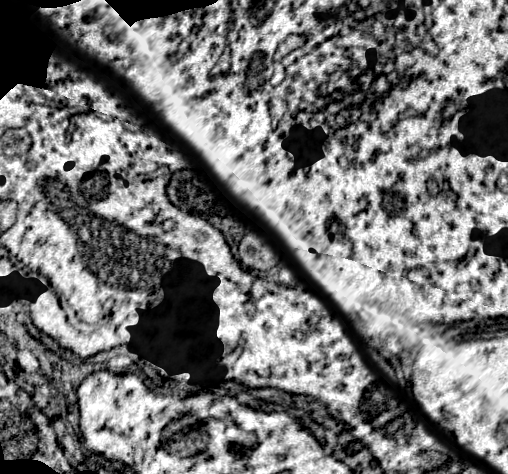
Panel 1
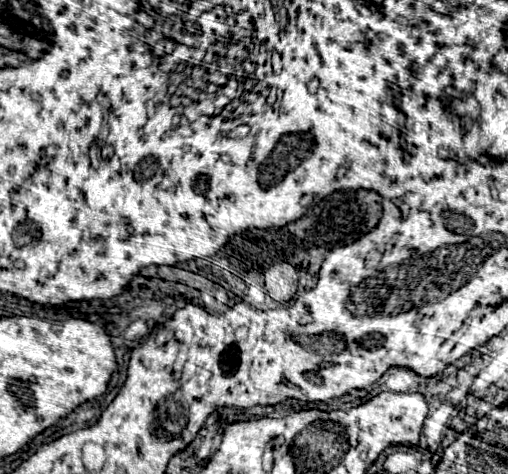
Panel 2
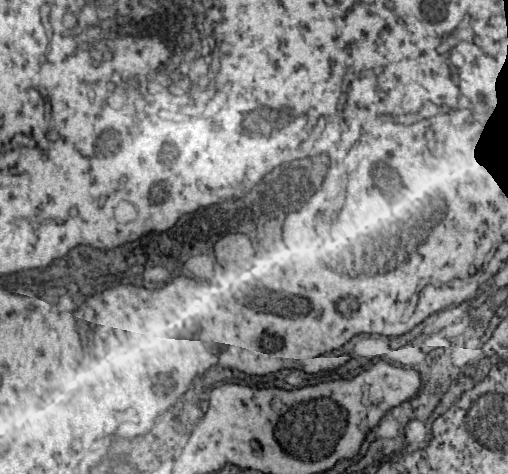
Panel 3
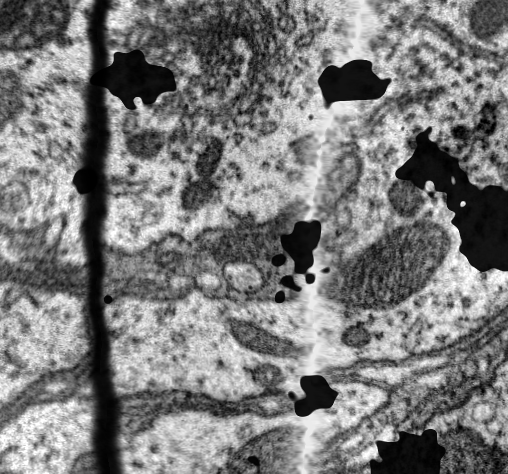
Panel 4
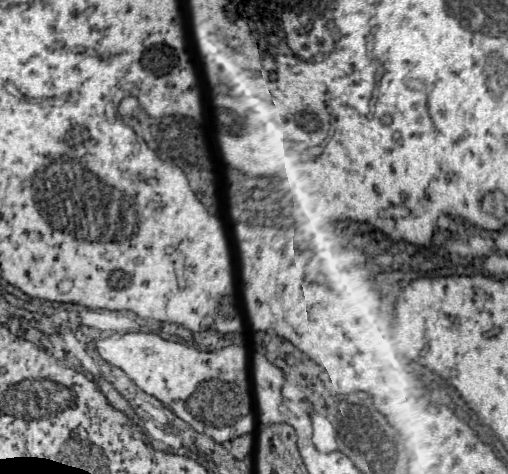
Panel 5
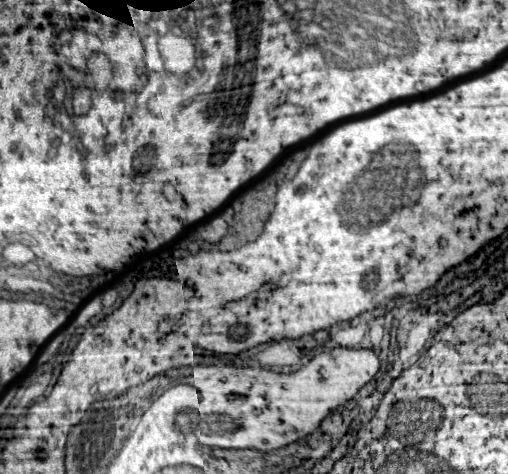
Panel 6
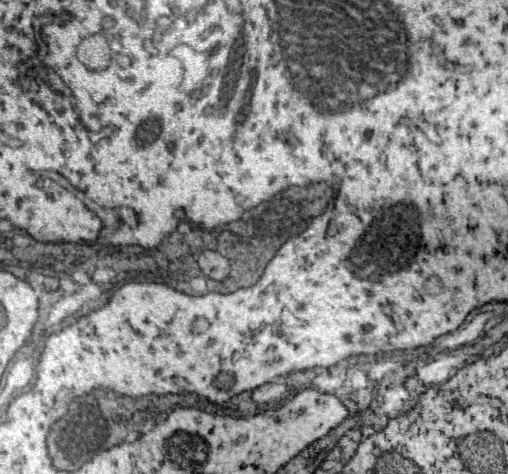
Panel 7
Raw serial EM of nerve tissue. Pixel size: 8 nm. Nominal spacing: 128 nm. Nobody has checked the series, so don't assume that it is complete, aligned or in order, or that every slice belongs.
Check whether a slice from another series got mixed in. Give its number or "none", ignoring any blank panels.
none

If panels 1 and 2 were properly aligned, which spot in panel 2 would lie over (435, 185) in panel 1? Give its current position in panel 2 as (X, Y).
(104, 160)

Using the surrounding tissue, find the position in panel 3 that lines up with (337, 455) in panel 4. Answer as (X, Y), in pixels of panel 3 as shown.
(361, 445)

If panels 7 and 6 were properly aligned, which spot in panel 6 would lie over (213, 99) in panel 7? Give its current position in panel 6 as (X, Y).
(206, 85)

